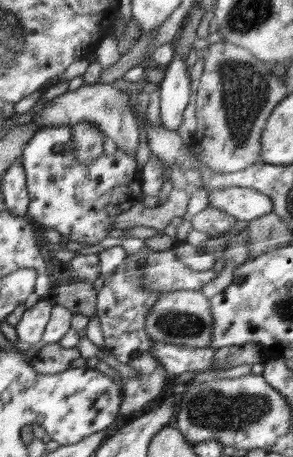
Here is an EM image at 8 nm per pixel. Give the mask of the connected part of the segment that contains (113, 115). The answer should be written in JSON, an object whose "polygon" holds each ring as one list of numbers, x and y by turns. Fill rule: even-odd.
{"polygon":[[114,83,110,85,84,85,76,91,67,91,48,102,42,110,32,116,32,123,40,125,42,129,55,125,74,126,79,122,95,122,102,127,103,133,108,135,109,139,113,139,113,143,119,149,136,154,139,129,135,113,130,105,131,94,131,92,122,93,114,87]]}

